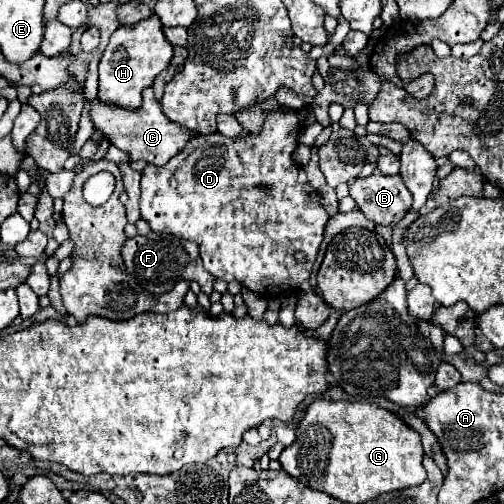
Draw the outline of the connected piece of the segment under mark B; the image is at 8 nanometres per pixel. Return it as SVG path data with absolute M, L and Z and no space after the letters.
M378 169L366 179L350 183L356 207L378 225L396 225L412 207L412 195L400 175L384 175Z

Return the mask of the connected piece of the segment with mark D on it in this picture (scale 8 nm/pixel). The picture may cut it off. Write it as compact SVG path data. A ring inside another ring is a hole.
M288 109L286 113L268 113L264 129L258 135L246 133L240 139L222 139L220 133L194 135L190 145L180 153L184 159L178 167L176 157L172 157L162 167L146 165L142 171L142 219L148 221L150 229L156 233L196 241L200 245L204 269L216 279L226 283L238 281L262 297L280 297L288 291L300 289L310 279L330 215L322 207L318 193L308 183L304 169L292 159L298 135L300 119L294 109ZM294 251L304 251L308 261L300 265L294 259Z

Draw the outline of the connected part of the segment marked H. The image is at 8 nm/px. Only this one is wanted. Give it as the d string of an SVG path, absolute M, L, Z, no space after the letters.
M150 17L138 21L134 25L118 27L108 47L104 49L100 61L100 77L98 77L98 99L102 103L122 107L122 109L140 109L142 107L142 91L152 87L158 73L162 73L172 59L172 45L166 41L162 33L162 23L158 17Z

